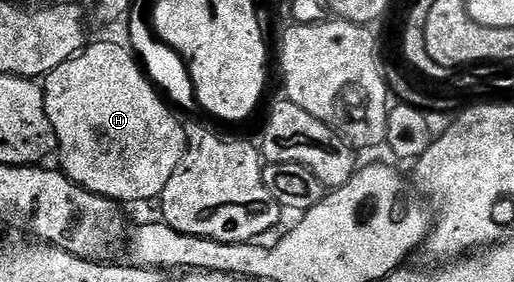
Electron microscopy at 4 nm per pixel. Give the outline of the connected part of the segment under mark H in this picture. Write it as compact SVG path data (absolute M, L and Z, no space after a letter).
M98 42L95 46L94 43L87 45L81 54L78 54L75 58L69 58L67 62L60 64L60 68L56 68L51 74L46 75L44 79L46 111L48 112L48 120L54 129L57 153L59 155L62 153L60 169L70 181L77 186L84 187L88 192L99 194L102 198L109 198L110 201L119 204L125 204L125 202L150 202L153 198L154 201L161 199L168 180L172 180L172 172L176 172L180 160L186 155L186 126L183 123L178 123L177 116L179 117L179 115L164 101L163 95L159 93L154 83L144 73L143 67L136 61L135 55L125 45L123 46L117 46L114 42Z

